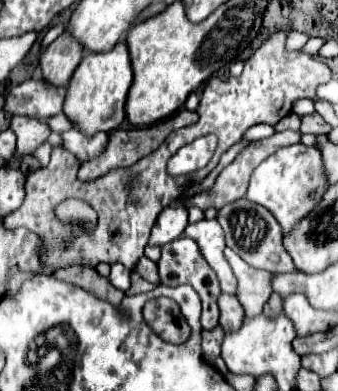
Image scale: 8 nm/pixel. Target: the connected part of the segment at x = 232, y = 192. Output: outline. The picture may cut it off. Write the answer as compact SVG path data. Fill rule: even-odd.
M283 131L283 133L275 133L275 135L267 137L267 139L261 139L261 141L253 141L253 143L249 143L249 145L247 145L247 147L245 147L237 157L235 157L235 161L233 161L231 165L227 165L227 167L219 173L215 185L213 185L209 191L205 191L205 193L199 193L199 195L187 199L187 201L185 201L185 207L197 205L199 209L207 209L207 207L215 207L215 209L219 209L219 207L225 205L225 203L233 203L233 201L241 199L241 197L245 195L245 191L247 191L249 177L251 177L253 169L255 169L263 159L267 159L269 155L273 155L277 149L297 143L299 137L301 137L299 131Z

